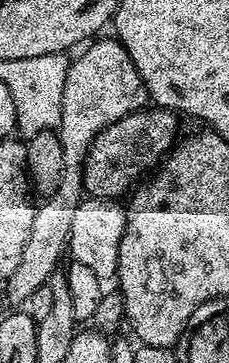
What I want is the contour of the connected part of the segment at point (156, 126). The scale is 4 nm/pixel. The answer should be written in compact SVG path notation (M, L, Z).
M141 109L114 121L90 145L84 162L84 190L93 199L119 200L141 182L143 171L151 172L177 142L177 112L167 109Z

